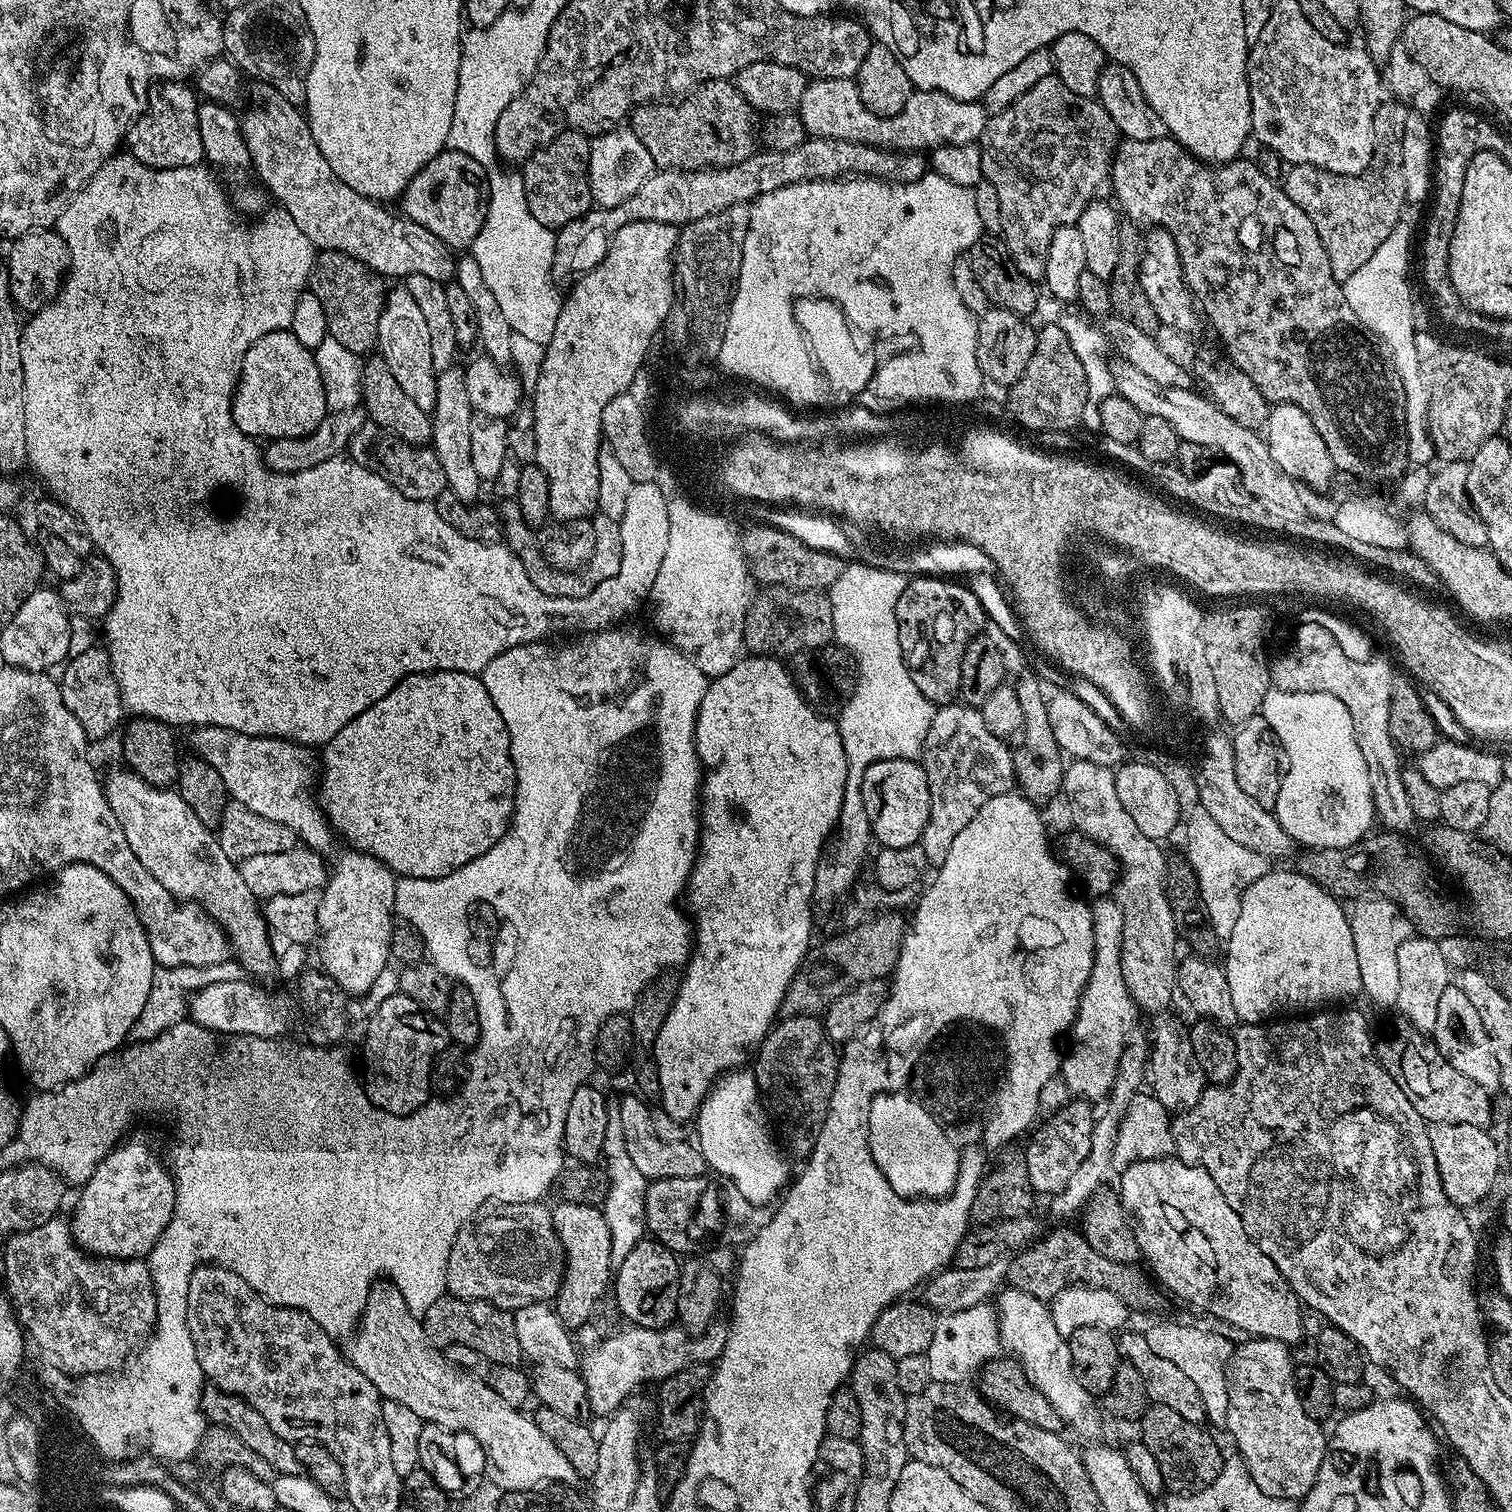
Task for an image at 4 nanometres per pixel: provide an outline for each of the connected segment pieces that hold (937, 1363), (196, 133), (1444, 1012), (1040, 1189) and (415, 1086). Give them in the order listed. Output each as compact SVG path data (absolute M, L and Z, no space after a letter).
M982 1303L962 1311L947 1312L939 1315L935 1322L933 1341L925 1352L929 1363L930 1376L933 1383L956 1384L963 1383L973 1371L973 1374L991 1360L997 1359L1002 1352L1000 1343L1000 1328L996 1320L995 1309L989 1303Z
M160 78L149 87L146 110L130 125L126 137L127 151L138 162L151 168L177 168L204 160L198 96L184 84L187 83Z
M1458 986L1448 987L1446 994L1442 994L1438 1002L1438 1026L1434 1033L1434 1041L1441 1054L1454 1066L1454 1070L1462 1070L1466 1078L1478 1084L1499 1085L1498 1058L1495 1057L1492 1040L1479 1016L1478 1008L1475 1008Z
M1069 1099L1069 1104L1064 1104L1040 1129L1035 1132L1027 1144L1032 1147L1028 1164L1031 1165L1031 1173L1028 1175L1032 1183L1033 1193L1057 1194L1066 1182L1070 1174L1077 1170L1082 1160L1090 1154L1091 1131L1094 1130L1096 1120L1092 1117L1093 1105L1084 1099Z
M397 994L386 998L371 1009L368 1029L364 1032L364 1060L362 1056L362 1083L375 1108L395 1116L408 1116L416 1112L430 1099L431 1072L434 1060L443 1048L450 1043L448 1030L443 1019L429 1016L414 998Z

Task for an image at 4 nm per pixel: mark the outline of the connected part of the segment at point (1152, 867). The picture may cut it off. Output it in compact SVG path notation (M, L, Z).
M1072 760L1064 769L1064 787L1062 789L1062 800L1068 803L1068 816L1072 819L1071 827L1077 832L1086 834L1086 838L1090 838L1094 842L1104 845L1108 848L1110 854L1114 856L1120 864L1120 878L1116 881L1114 889L1114 899L1120 905L1122 910L1122 978L1126 978L1126 986L1130 990L1130 998L1135 1002L1137 1009L1141 1013L1149 1012L1150 1015L1156 1016L1159 1012L1164 1012L1172 1004L1172 992L1177 991L1176 987L1176 969L1178 967L1178 955L1176 956L1176 935L1178 929L1176 927L1176 919L1172 917L1170 910L1170 902L1168 901L1168 861L1169 857L1164 856L1164 852L1157 841L1146 838L1146 834L1142 834L1142 830L1138 830L1138 825L1134 823L1134 818L1130 818L1130 814L1126 814L1126 810L1122 806L1122 801L1118 799L1118 790L1116 789L1116 773L1106 766L1098 766L1094 762L1086 762L1085 760Z

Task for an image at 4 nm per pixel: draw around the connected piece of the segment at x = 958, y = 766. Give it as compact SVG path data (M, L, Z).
M963 702L941 704L933 711L930 730L926 730L922 763L930 786L930 818L926 830L922 830L920 845L928 865L937 869L946 862L950 845L970 818L974 818L990 798L1004 796L1017 787L1016 775L1012 748L990 732L979 707Z

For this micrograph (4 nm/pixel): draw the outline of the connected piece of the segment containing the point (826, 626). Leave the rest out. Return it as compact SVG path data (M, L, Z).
M765 587L757 591L748 607L744 623L744 647L754 656L774 656L791 658L799 652L814 652L833 643L834 618L832 617L832 602L824 592L794 590L793 588Z

